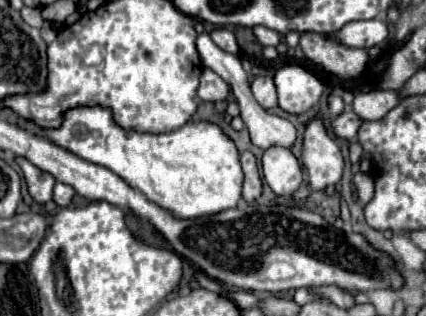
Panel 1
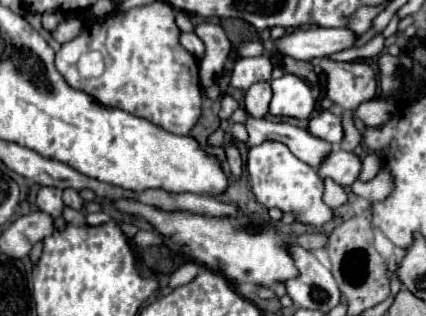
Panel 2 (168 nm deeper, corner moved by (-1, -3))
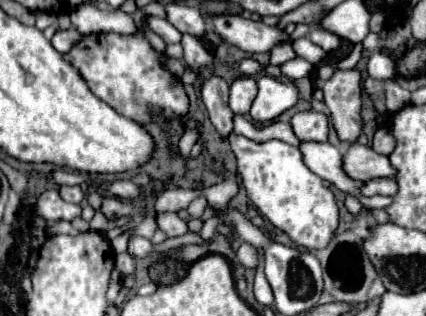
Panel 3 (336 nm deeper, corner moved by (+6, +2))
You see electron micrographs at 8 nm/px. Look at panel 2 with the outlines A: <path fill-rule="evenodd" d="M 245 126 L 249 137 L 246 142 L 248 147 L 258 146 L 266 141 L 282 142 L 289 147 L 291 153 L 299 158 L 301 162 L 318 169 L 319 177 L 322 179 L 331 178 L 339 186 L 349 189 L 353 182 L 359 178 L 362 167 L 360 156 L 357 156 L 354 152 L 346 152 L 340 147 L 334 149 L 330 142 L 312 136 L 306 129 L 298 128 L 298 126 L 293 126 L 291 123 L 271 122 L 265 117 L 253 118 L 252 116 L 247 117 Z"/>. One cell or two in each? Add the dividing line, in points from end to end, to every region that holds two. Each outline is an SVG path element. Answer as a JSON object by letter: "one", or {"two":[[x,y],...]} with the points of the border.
{"A":{"two":[[334,149],[324,159],[317,168]]}}

